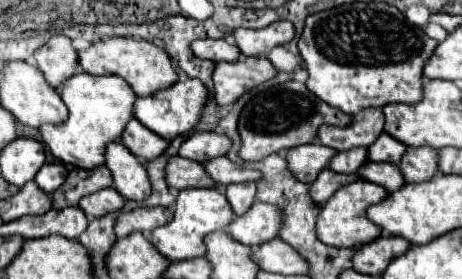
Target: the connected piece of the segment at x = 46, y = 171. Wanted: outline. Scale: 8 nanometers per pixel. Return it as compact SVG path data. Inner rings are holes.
M47 163L39 169L39 173L35 175L35 181L45 193L53 193L53 189L59 189L65 183L67 173L69 171L63 163Z

